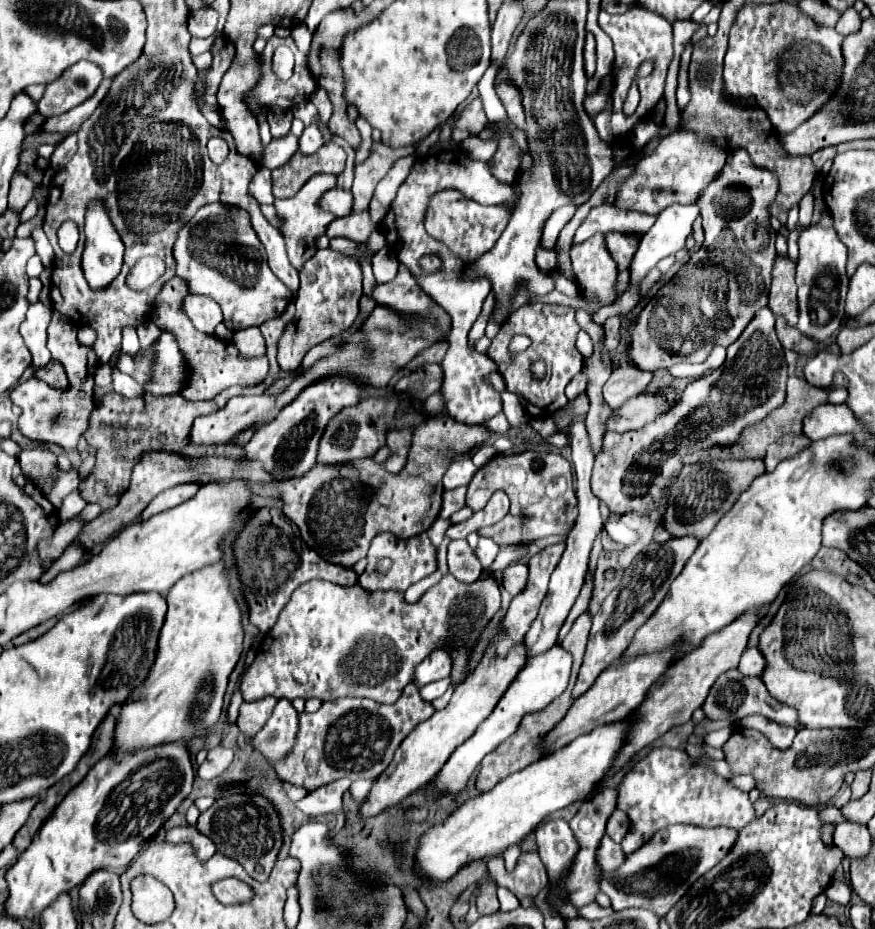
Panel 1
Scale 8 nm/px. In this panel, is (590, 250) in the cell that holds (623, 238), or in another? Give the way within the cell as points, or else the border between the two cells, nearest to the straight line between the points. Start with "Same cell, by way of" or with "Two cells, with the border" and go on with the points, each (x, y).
Two cells, with the border (606, 234), (606, 248), (609, 250), (611, 257), (614, 258), (615, 263), (618, 265), (618, 281), (615, 285), (617, 299)

